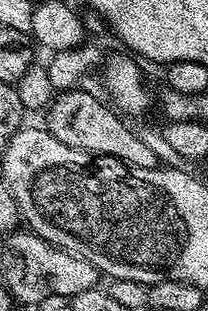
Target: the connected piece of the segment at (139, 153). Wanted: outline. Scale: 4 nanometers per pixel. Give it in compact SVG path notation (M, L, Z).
M80 90L57 92L45 112L45 130L49 131L52 137L56 137L56 141L60 141L80 153L86 154L87 151L90 157L100 155L116 157L129 167L152 169L159 166L160 160L158 160L157 153L126 124L129 122L113 106L107 105L105 102L102 104L90 91Z

